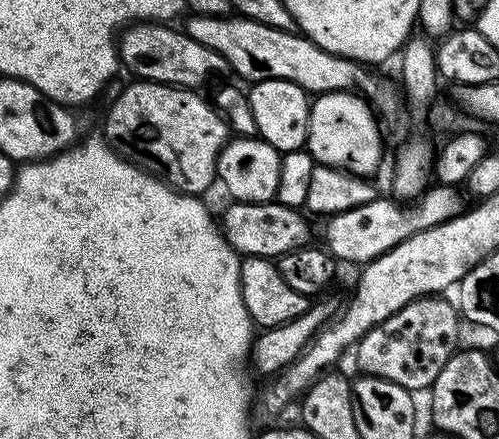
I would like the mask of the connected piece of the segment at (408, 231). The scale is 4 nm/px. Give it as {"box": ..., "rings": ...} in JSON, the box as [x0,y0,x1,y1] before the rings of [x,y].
{"box":[324,185,466,264],"rings":[[[430,185],[416,204],[398,204],[392,197],[378,196],[371,204],[339,212],[328,219],[325,226],[324,249],[333,255],[338,263],[358,262],[364,264],[395,248],[411,235],[418,234],[432,226],[443,224],[466,209],[466,195],[455,186]]]}

